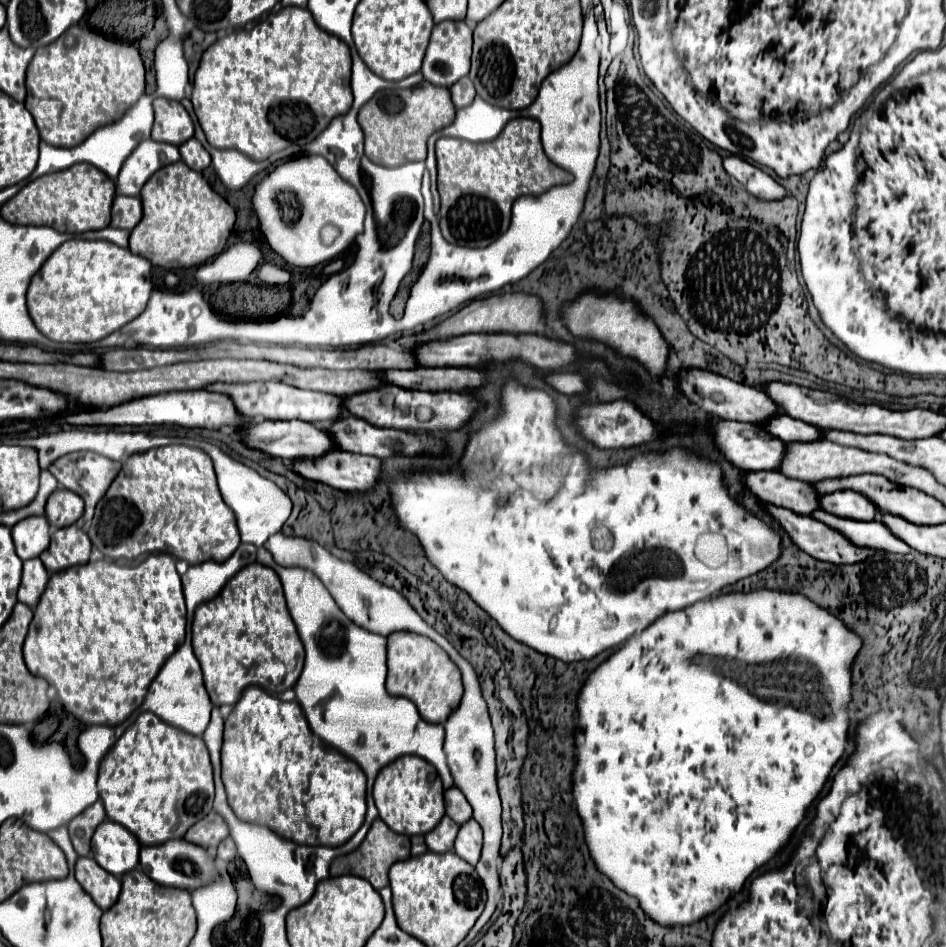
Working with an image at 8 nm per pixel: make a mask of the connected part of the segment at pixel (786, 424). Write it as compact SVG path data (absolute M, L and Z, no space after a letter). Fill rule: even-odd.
M786 414L774 416L772 422L764 424L764 430L772 432L772 436L780 438L786 444L788 442L816 442L816 440L824 438L824 434L820 432L820 428L816 428L812 424L806 424L802 420L790 418Z

